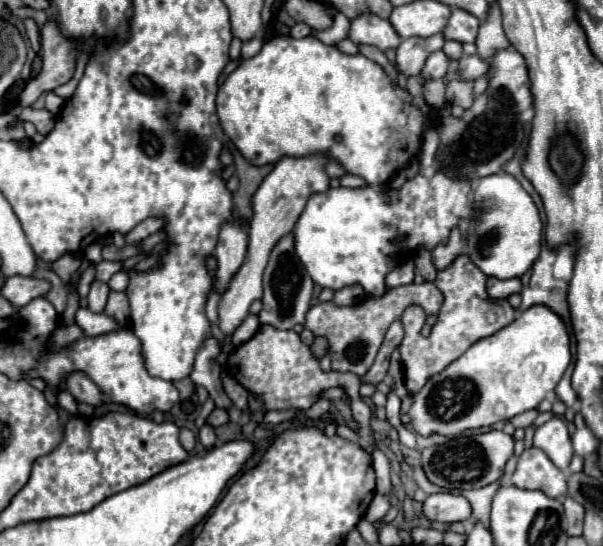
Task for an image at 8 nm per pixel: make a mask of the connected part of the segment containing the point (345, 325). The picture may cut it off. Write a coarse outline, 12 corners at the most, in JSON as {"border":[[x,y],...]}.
{"border":[[434,283],[350,307],[314,305],[304,327],[328,339],[334,371],[364,377],[386,329],[412,303],[442,307]]}

